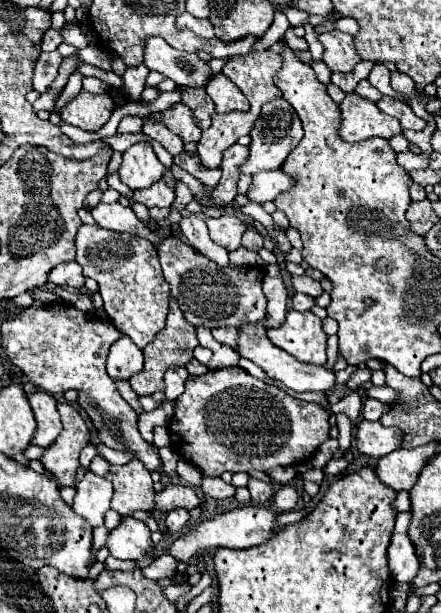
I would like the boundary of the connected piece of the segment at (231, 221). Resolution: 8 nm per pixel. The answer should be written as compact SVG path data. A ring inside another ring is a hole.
M223 215L217 219L207 219L207 227L209 227L209 235L211 239L225 247L227 251L235 251L241 247L241 235L245 233L245 223L235 217L235 215Z

